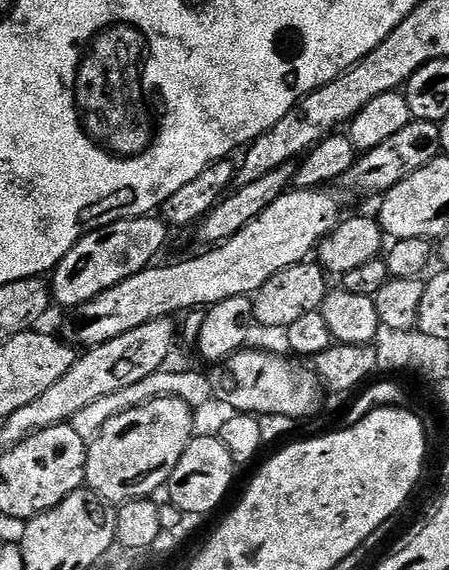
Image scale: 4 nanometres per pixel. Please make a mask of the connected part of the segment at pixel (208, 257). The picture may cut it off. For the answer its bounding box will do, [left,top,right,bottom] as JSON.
[68,188,338,348]

